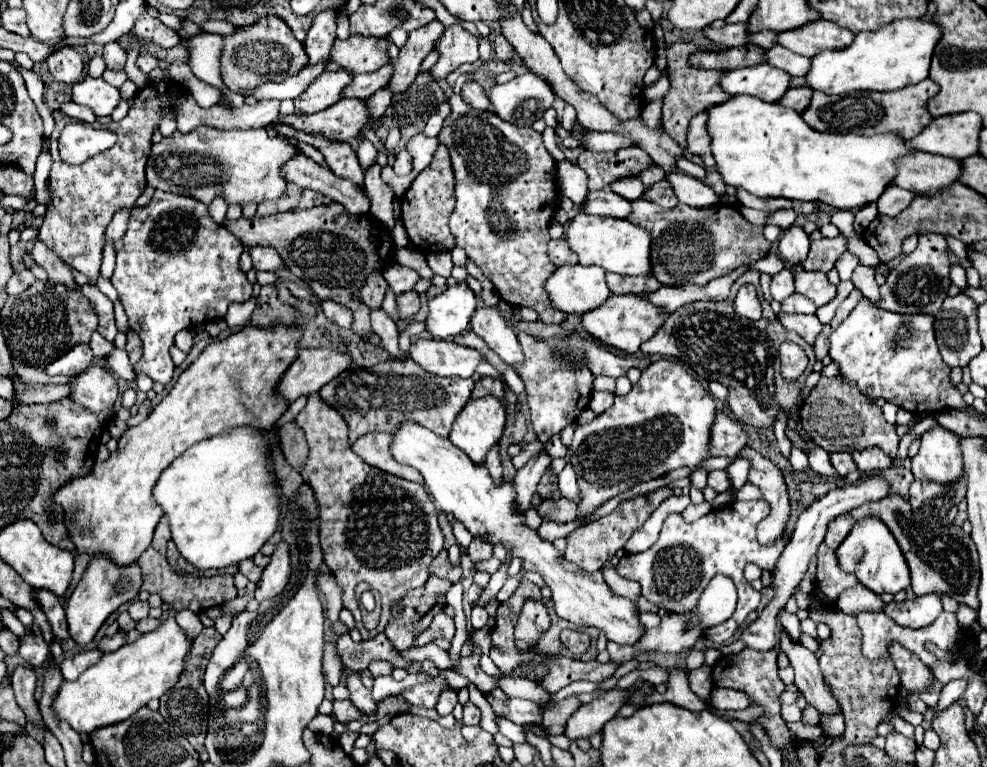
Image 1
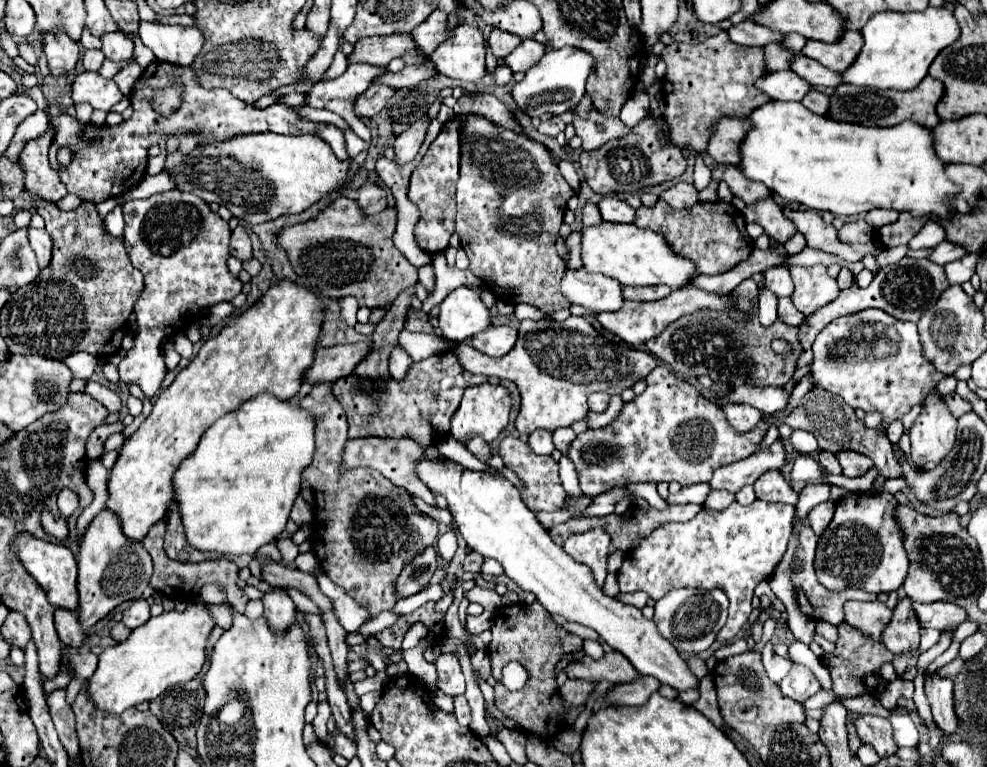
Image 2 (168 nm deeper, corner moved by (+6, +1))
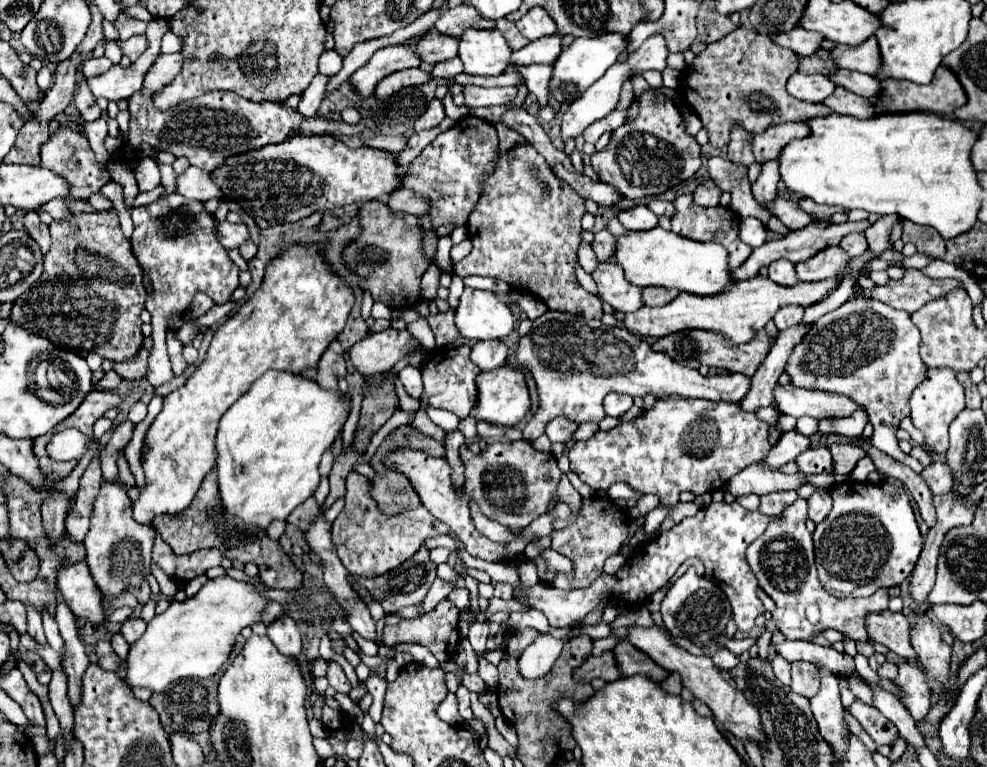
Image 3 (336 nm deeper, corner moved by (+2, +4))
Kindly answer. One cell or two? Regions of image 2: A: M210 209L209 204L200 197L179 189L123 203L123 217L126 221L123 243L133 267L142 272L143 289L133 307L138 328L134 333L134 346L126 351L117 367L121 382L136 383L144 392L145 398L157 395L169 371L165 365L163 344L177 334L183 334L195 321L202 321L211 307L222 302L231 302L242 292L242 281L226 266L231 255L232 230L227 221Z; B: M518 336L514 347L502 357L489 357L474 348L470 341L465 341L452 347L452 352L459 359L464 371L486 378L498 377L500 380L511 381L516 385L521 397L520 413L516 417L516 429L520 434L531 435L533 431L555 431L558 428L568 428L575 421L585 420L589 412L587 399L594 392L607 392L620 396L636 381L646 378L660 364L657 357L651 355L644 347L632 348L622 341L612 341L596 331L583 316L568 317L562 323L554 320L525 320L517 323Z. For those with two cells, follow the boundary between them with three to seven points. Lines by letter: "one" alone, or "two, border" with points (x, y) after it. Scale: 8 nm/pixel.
A: one
B: one

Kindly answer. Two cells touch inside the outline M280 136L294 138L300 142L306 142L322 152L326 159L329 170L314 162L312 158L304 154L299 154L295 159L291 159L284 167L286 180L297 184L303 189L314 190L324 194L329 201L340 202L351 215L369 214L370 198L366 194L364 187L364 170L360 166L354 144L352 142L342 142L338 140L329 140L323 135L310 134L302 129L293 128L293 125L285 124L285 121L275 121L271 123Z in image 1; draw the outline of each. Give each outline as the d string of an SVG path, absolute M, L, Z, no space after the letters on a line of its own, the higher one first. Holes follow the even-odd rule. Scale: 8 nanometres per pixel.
M275 121L271 124L280 136L306 142L322 152L329 170L336 176L350 179L361 186L364 185L365 171L360 166L352 142L329 140L323 135L310 134L302 129L293 128L293 125L285 124L285 121Z
M299 154L295 159L291 159L289 163L286 163L284 173L286 180L292 182L292 184L297 184L303 189L320 192L327 196L329 201L340 202L351 215L369 214L371 202L364 187L350 179L336 176L331 170L324 168L304 154Z

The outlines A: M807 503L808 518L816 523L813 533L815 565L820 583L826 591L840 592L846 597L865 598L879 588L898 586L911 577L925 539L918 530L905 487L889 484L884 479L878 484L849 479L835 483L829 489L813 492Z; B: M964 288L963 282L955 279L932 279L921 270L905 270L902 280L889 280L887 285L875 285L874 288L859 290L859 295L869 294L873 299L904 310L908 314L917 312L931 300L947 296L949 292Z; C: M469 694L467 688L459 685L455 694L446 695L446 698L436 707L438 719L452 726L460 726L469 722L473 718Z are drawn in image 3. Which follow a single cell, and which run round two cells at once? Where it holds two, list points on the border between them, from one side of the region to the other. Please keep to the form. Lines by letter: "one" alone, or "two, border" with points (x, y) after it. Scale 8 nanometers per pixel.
A: two, border (827, 489), (831, 497), (831, 507), (827, 514), (816, 524)
B: one
C: two, border (455, 694), (457, 711), (465, 721)

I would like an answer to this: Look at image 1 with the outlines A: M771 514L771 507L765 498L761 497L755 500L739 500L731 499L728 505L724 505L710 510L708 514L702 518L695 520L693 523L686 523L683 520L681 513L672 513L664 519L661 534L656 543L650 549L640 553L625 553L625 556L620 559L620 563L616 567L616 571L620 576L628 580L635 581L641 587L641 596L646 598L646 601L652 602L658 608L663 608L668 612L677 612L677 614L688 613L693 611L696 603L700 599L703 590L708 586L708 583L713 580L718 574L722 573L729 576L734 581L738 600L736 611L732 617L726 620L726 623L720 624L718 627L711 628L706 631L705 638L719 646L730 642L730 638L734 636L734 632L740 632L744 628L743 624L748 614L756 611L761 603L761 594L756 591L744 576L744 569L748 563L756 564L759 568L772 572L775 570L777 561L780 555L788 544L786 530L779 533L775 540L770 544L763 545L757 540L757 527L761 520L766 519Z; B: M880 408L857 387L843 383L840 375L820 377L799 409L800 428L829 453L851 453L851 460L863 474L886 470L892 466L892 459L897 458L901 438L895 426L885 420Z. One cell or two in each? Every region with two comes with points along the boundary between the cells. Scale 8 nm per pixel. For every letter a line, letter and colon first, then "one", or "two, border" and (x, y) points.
A: one
B: two, border (850, 452), (874, 446), (879, 447), (891, 459)

